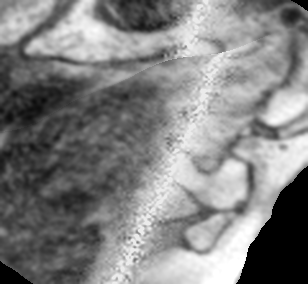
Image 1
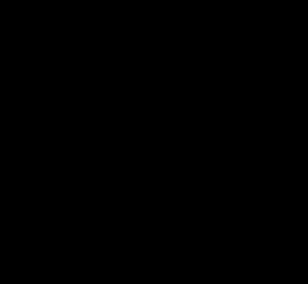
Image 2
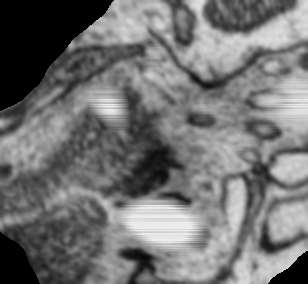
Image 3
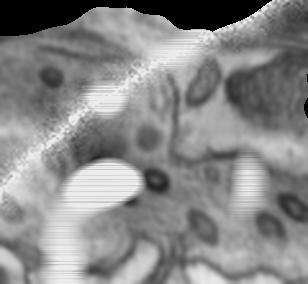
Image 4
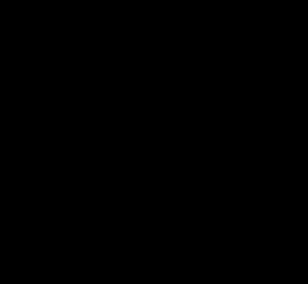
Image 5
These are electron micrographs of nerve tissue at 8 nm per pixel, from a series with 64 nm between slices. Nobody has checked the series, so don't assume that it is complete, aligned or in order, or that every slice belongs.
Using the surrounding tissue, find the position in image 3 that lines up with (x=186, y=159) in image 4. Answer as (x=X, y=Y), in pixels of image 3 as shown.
(x=215, y=94)

